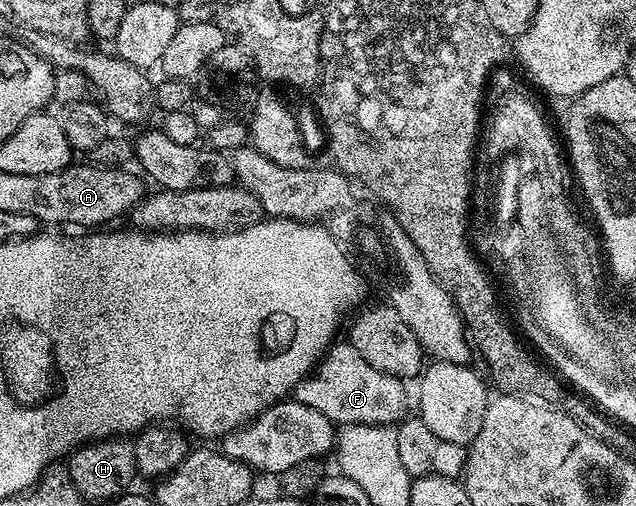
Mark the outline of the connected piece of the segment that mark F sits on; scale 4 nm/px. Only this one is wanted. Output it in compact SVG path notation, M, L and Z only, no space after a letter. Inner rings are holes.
M347 342L333 343L324 354L324 359L308 373L304 379L299 380L294 389L294 399L302 402L302 406L310 406L318 410L318 414L326 414L326 418L333 424L390 424L399 425L400 421L409 415L408 392L405 381L394 378L382 370L374 370L358 350Z

